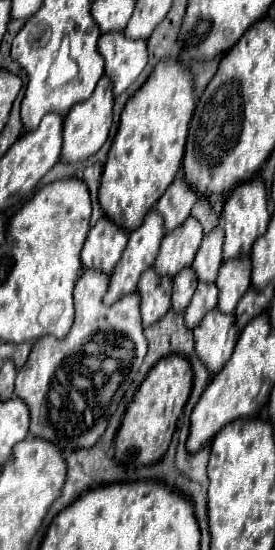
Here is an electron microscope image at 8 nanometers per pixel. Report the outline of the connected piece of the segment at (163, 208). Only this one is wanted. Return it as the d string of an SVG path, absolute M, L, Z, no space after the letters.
M179 172L155 206L155 210L163 218L165 232L173 232L177 226L181 226L189 218L189 212L197 200L199 196L193 194L193 190L183 178L183 172Z

